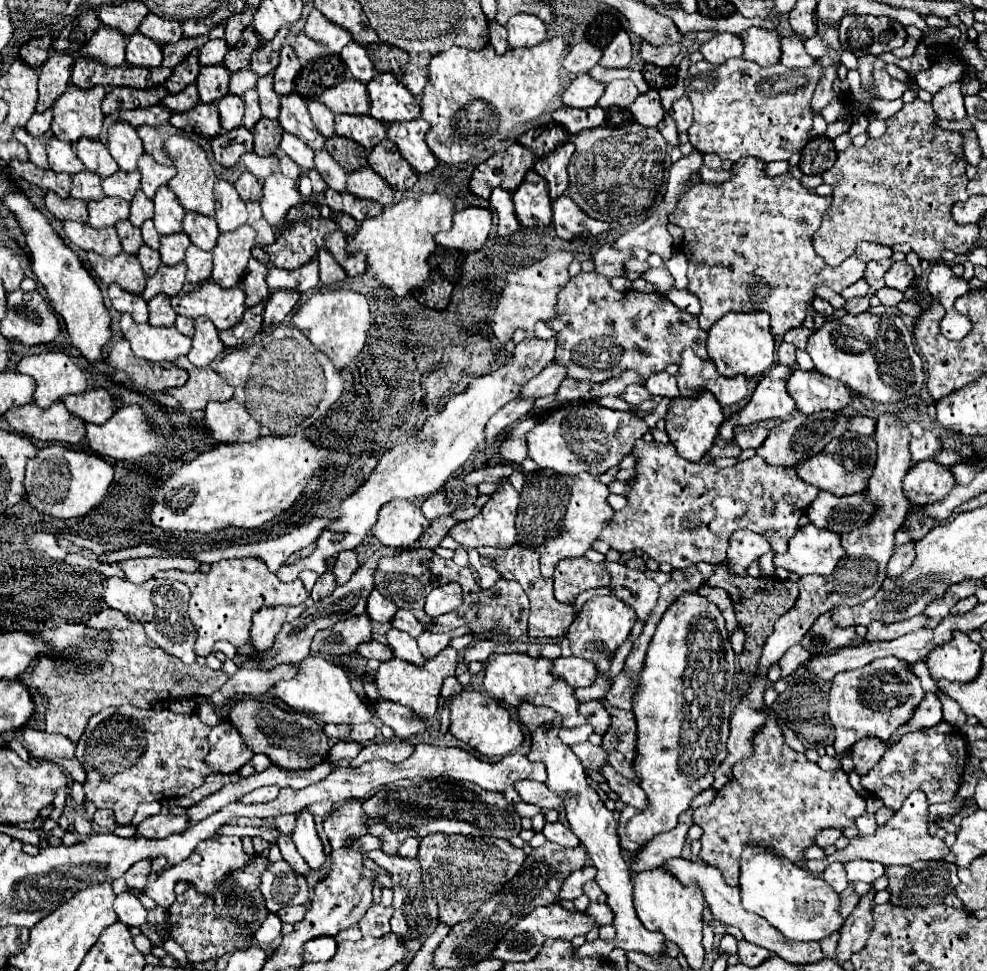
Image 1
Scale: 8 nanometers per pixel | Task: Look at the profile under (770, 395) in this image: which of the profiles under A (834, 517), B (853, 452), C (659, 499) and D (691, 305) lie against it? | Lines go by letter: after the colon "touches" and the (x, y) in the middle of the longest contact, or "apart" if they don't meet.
A: apart
B: apart
C: touches (725, 440)
D: apart

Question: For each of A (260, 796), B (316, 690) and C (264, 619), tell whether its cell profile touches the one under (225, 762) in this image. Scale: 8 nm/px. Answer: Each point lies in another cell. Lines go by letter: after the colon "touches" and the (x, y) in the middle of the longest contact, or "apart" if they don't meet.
A: apart
B: apart
C: apart

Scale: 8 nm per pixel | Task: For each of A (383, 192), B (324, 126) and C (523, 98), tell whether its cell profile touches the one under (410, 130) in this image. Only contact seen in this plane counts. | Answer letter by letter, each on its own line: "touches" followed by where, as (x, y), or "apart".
A: apart
B: apart
C: touches (426, 141)

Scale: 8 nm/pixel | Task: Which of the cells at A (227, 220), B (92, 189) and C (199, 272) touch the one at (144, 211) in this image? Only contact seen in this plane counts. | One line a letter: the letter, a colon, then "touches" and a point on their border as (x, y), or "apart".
A: apart
B: apart
C: apart

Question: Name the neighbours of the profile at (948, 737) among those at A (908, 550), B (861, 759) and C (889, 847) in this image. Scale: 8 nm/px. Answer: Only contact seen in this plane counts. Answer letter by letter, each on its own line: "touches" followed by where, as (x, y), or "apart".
A: apart
B: touches (877, 762)
C: touches (909, 794)

